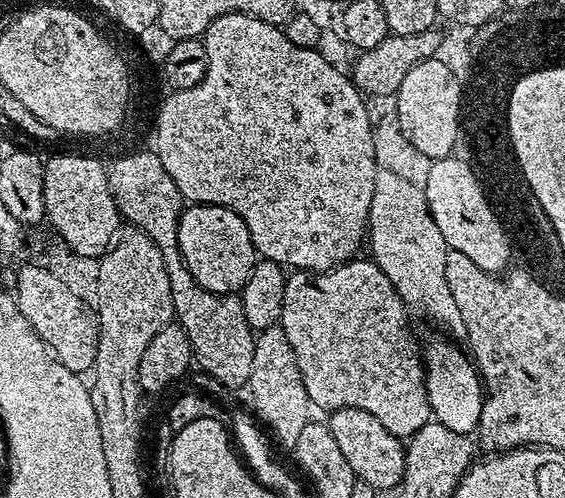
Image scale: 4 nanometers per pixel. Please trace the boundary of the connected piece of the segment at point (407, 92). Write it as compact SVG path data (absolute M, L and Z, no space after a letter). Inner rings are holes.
M442 58L425 60L404 77L396 93L398 100L398 128L405 143L421 152L430 152L430 156L442 156L454 140L454 112L458 112L458 95L463 88L450 65Z

